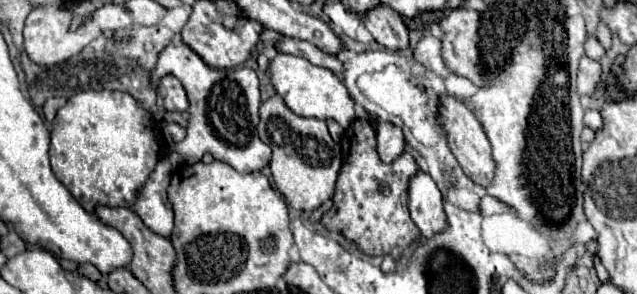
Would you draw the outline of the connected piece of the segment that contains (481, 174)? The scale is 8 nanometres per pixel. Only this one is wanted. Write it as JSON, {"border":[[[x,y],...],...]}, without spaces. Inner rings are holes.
{"border":[[[442,95],[438,99],[438,113],[436,113],[436,123],[444,129],[444,135],[446,135],[446,141],[448,141],[448,147],[450,151],[454,153],[456,161],[460,163],[462,171],[478,185],[482,187],[488,187],[490,181],[492,181],[492,175],[494,175],[494,161],[492,161],[492,145],[486,137],[486,133],[482,131],[476,115],[464,105],[460,103],[458,99],[454,97],[448,97],[448,95]]]}

